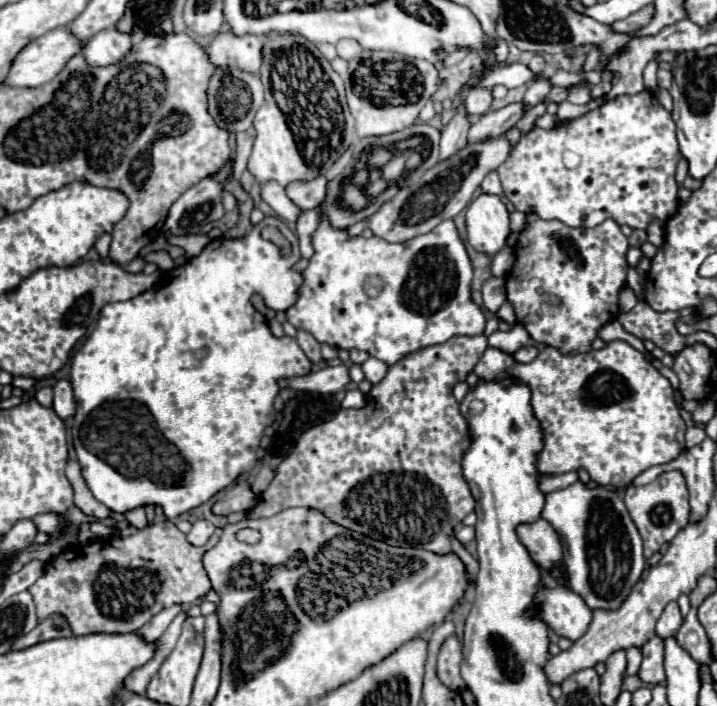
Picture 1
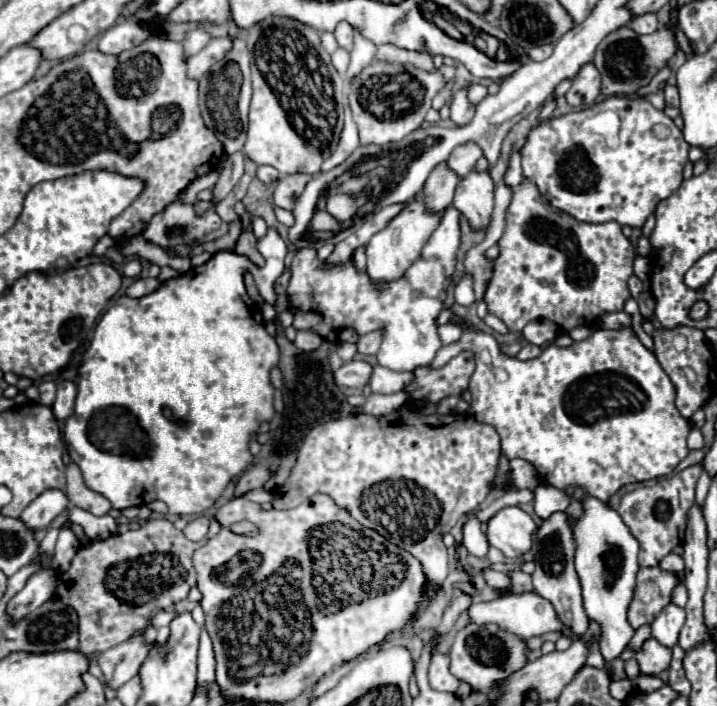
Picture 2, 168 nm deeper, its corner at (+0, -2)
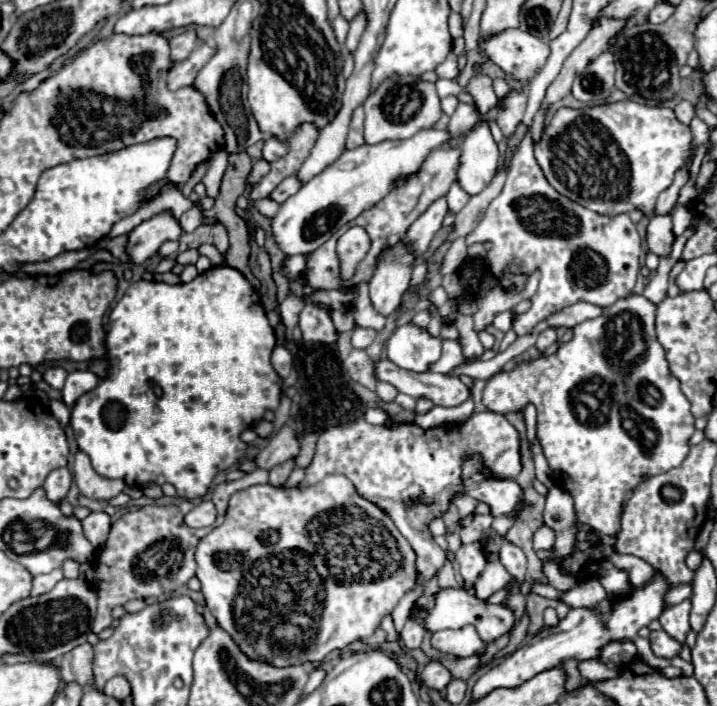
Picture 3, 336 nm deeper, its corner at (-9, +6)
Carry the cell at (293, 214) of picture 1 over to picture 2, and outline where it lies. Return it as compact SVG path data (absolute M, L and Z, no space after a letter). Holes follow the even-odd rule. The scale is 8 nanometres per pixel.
M257 165L257 177L263 181L263 183L271 183L273 179L279 177L279 171L271 165Z

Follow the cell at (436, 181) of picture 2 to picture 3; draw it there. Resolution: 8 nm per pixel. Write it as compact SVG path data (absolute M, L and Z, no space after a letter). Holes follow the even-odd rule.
M440 197L408 227L404 239L412 243L416 255L424 255L428 251L430 241L442 227L442 219L446 217L446 211L448 211L446 197Z

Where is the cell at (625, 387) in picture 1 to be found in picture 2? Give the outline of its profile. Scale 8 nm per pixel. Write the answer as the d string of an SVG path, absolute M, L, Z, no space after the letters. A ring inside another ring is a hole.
M467 323L457 325L463 331L461 339L439 351L471 351L475 355L477 369L468 386L473 417L493 425L501 437L501 451L509 459L521 457L533 463L545 483L563 491L567 487L581 487L585 495L607 503L619 487L665 477L687 457L691 423L675 407L671 379L631 327L597 329L587 339L575 341L569 347L549 345L537 359L519 361L503 355L493 335L477 331Z

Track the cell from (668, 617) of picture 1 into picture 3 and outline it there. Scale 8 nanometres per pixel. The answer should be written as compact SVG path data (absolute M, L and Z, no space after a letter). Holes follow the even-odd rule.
M684 599L682 603L678 605L672 605L670 609L666 609L662 615L660 615L660 625L662 629L674 637L676 641L684 643L686 639L686 633L690 631L690 623L688 623L688 615L690 615L690 601Z

